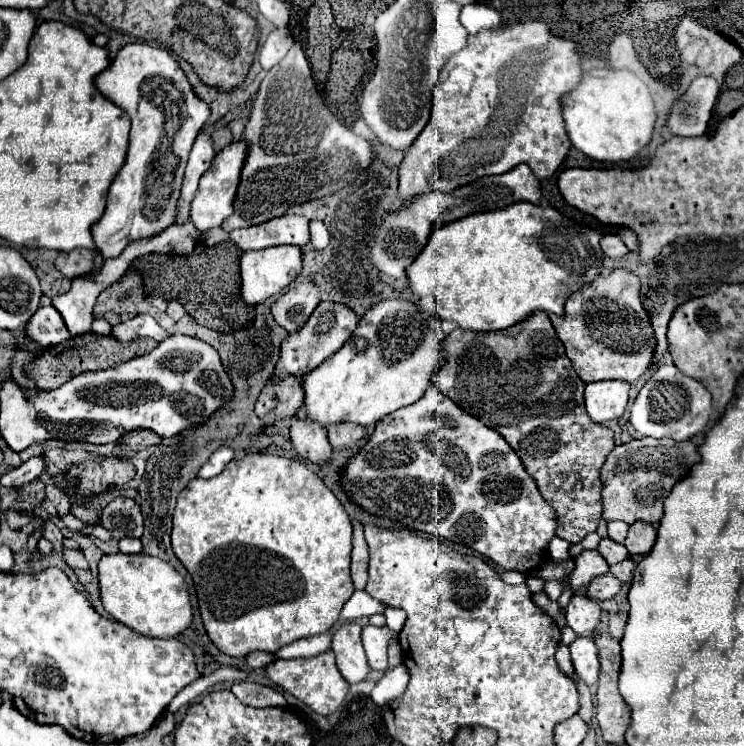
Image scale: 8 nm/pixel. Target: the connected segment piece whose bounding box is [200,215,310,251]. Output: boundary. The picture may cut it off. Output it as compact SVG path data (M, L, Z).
M282 215L254 227L236 229L232 233L216 227L202 233L200 238L200 241L208 246L214 246L226 240L234 241L242 251L278 247L278 245L304 247L310 243L308 219L302 215Z

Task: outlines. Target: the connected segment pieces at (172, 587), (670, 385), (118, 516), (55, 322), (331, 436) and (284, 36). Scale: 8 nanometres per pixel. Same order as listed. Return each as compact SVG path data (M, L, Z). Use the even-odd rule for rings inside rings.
M104 555L98 563L100 599L104 609L122 625L148 637L176 637L192 621L192 607L184 577L166 561L138 555Z
M672 363L658 365L650 379L640 389L638 399L632 405L630 425L638 437L668 437L672 441L688 441L696 433L704 431L712 415L712 397L708 389L692 377L678 371Z
M114 499L102 513L102 527L112 531L112 535L116 539L124 539L124 537L142 537L142 513L140 513L140 505L132 499Z
M50 305L50 307L40 307L34 317L26 325L26 333L32 341L36 341L42 347L52 347L58 345L60 341L66 341L70 335L68 327L64 325L62 315Z
M340 423L340 425L328 425L328 441L332 447L352 447L352 443L358 443L366 437L366 429L362 425L352 423Z
M274 29L274 31L268 35L266 43L264 43L264 45L260 47L260 51L258 51L258 57L260 57L262 67L264 67L264 69L274 67L274 65L288 53L292 41L294 41L294 39L290 37L288 29Z

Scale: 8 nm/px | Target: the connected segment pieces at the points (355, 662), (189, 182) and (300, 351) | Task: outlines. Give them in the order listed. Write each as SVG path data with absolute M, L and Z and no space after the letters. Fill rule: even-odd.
M344 623L336 629L332 639L332 651L336 655L336 665L348 683L360 683L370 673L366 653L360 641L362 627L356 623Z
M202 131L190 151L190 159L188 159L188 167L186 167L186 175L184 175L184 185L182 185L182 199L180 199L180 209L178 209L178 219L176 223L184 223L188 219L188 211L190 211L190 203L194 199L194 193L198 189L198 181L202 177L202 173L210 167L212 159L214 159L216 151L214 151L214 141L212 135L208 131Z
M320 301L320 305L314 309L314 313L306 321L306 325L300 331L288 335L288 339L282 343L282 355L280 355L280 361L274 369L274 375L276 377L286 377L286 375L304 377L304 373L312 371L324 359L334 355L348 341L348 337L356 329L356 325L358 325L358 317L348 305Z

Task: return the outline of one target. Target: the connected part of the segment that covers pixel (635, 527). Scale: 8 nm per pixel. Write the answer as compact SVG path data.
M636 521L630 525L630 531L628 531L628 537L624 541L626 549L630 551L630 555L640 555L644 557L652 547L654 547L654 541L656 541L656 529L652 523L646 523L646 521Z

